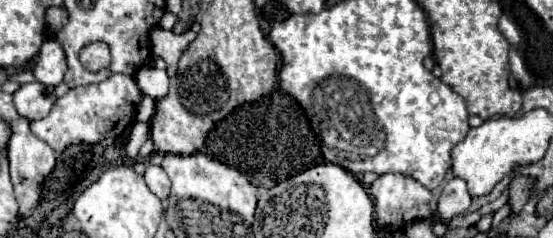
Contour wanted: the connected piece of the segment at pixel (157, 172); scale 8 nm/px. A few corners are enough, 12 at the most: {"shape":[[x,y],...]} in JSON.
{"shape":[[148,166],[148,188],[166,202],[170,178],[160,166]]}

